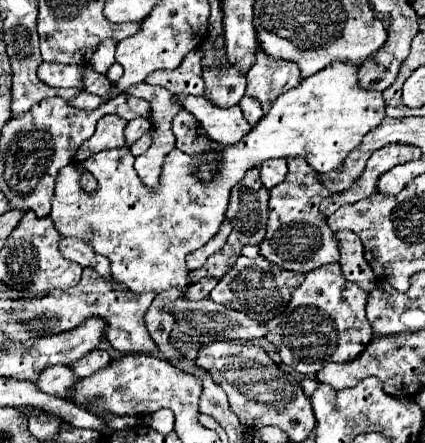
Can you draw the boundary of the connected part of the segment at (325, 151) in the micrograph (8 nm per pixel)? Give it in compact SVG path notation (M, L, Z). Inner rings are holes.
M332 62L324 70L302 80L300 86L282 94L272 104L270 114L264 116L242 142L238 142L236 146L222 146L224 154L220 160L220 170L216 172L216 178L210 184L202 184L196 178L196 170L202 164L200 156L192 158L176 148L168 154L168 158L164 162L160 188L156 192L148 190L134 170L134 156L130 154L130 144L134 144L140 136L144 136L148 132L150 124L146 118L130 120L126 126L128 146L114 148L114 150L102 150L84 162L84 168L88 172L94 172L94 178L98 180L98 192L88 194L80 188L80 170L74 168L74 164L68 164L68 166L64 166L64 170L60 170L56 186L54 186L52 212L50 212L50 218L54 220L56 230L62 236L78 236L86 242L92 242L94 250L98 254L104 254L110 260L112 278L126 284L132 292L164 292L170 288L184 290L188 286L188 268L184 262L186 254L204 246L218 232L218 228L224 220L226 208L228 208L230 190L244 176L244 172L248 168L260 166L268 158L302 156L302 158L310 160L310 166L316 172L330 172L330 170L338 168L342 164L342 160L362 142L364 134L374 130L386 118L382 92L372 92L372 90L360 88L356 70L358 70L358 66L352 66L352 62L350 64L348 62Z

